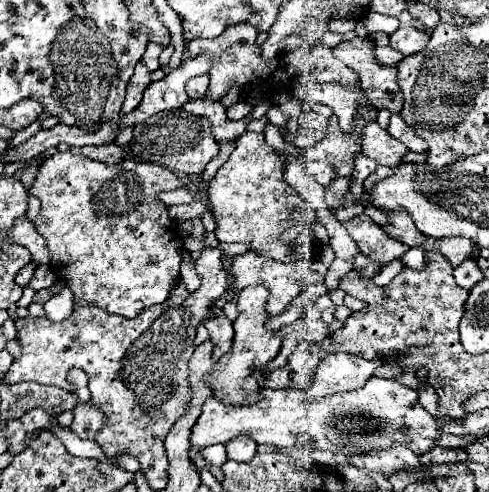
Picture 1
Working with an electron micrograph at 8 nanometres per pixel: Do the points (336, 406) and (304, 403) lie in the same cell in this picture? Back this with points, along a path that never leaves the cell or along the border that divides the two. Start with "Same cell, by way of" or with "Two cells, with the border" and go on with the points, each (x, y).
Same cell, by way of (306, 405)

